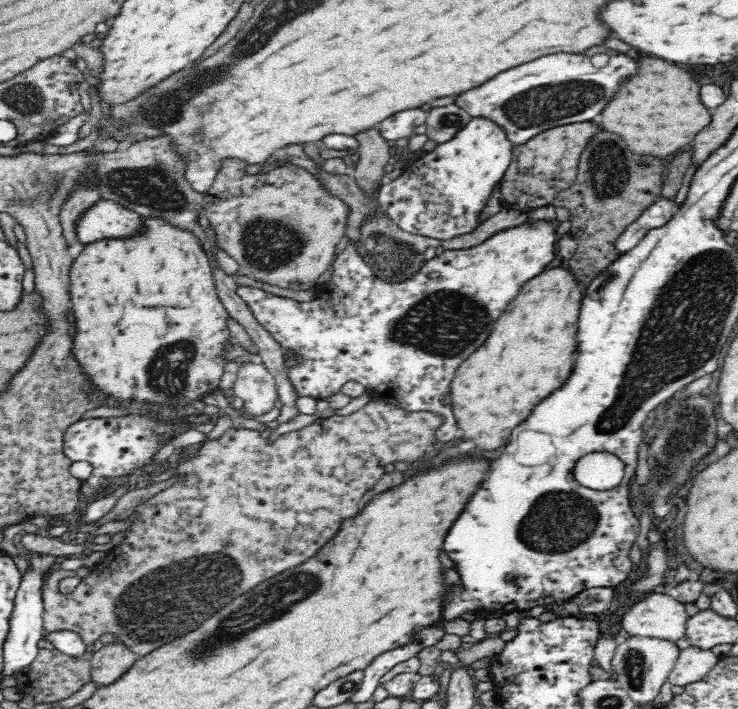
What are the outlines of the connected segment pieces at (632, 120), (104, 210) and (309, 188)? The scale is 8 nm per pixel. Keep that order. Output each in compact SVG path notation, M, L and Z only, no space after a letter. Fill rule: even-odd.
M640 56L636 60L636 64L638 64L636 74L628 76L626 80L620 82L616 94L612 96L612 100L606 104L604 110L600 111L595 120L600 127L604 126L608 132L622 136L628 142L632 152L650 154L666 161L676 152L681 152L690 146L694 137L710 124L711 111L700 102L698 82L694 82L692 76L684 68L678 68L666 60L650 58L650 56Z
M100 200L83 217L76 233L84 244L142 236L145 220L122 205Z
M288 162L277 166L268 174L248 176L242 164L228 164L218 172L212 190L222 190L222 196L205 194L205 213L214 227L219 245L239 266L239 272L262 284L278 286L286 290L316 289L318 276L326 271L335 258L334 246L344 235L348 208L325 192L320 183L308 171Z

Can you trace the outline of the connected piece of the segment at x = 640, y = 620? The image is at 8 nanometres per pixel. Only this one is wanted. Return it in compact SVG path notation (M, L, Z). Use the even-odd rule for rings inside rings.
M651 592L623 615L620 626L630 635L674 639L685 634L689 614L683 603L665 592Z

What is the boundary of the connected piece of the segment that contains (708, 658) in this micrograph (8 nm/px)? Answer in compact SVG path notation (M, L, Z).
M690 645L680 651L668 681L672 685L683 687L698 682L710 672L718 659L719 657L712 653L711 649Z

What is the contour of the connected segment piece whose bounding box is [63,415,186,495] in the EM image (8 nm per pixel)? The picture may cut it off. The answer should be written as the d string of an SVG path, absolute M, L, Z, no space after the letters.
M140 415L78 420L70 425L64 434L63 453L72 463L86 461L92 465L92 474L81 484L83 494L103 495L113 490L125 474L130 473L133 476L133 469L142 469L142 466L148 468L150 457L161 447L160 442L166 436L170 438L174 432L184 428L186 428L184 425L172 427L152 422L150 417L146 419Z

